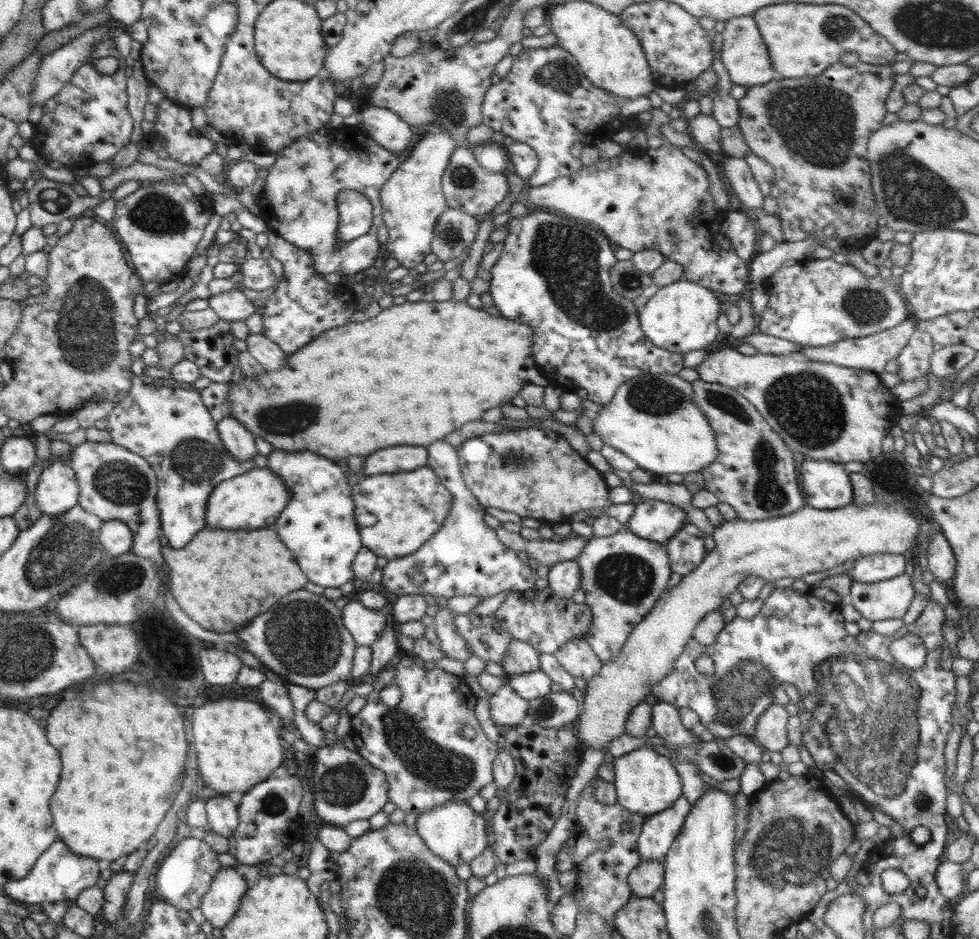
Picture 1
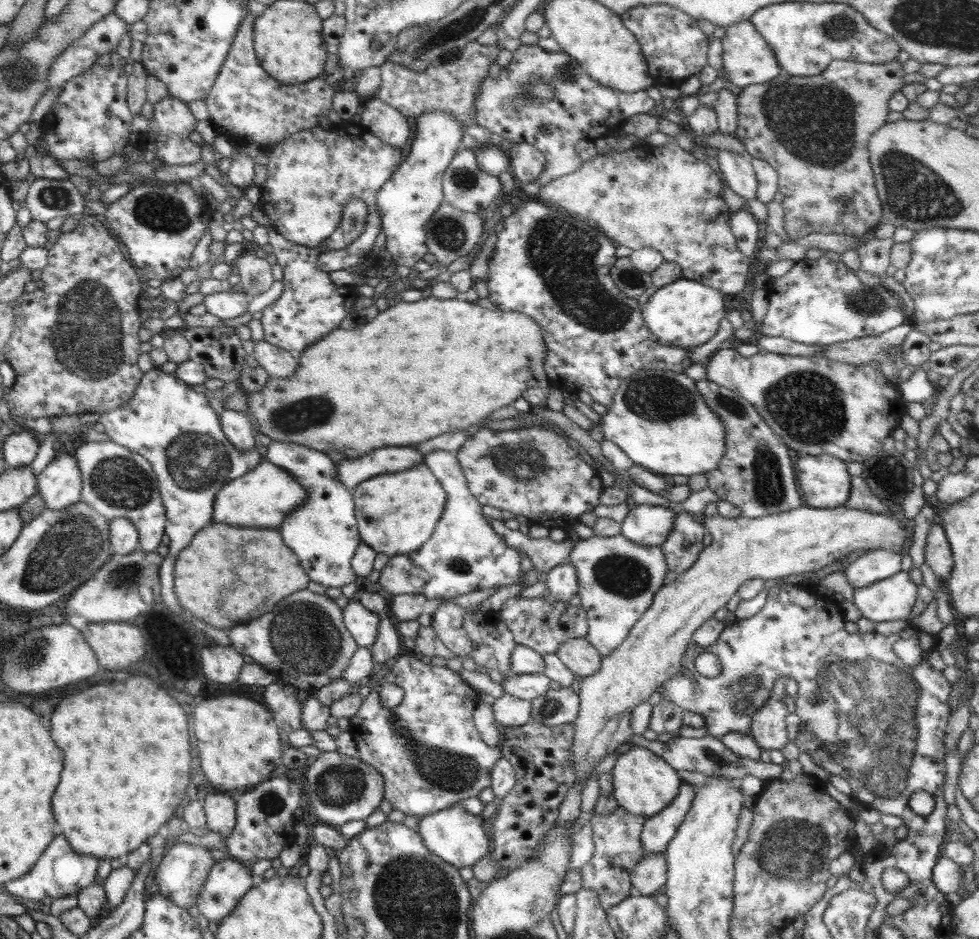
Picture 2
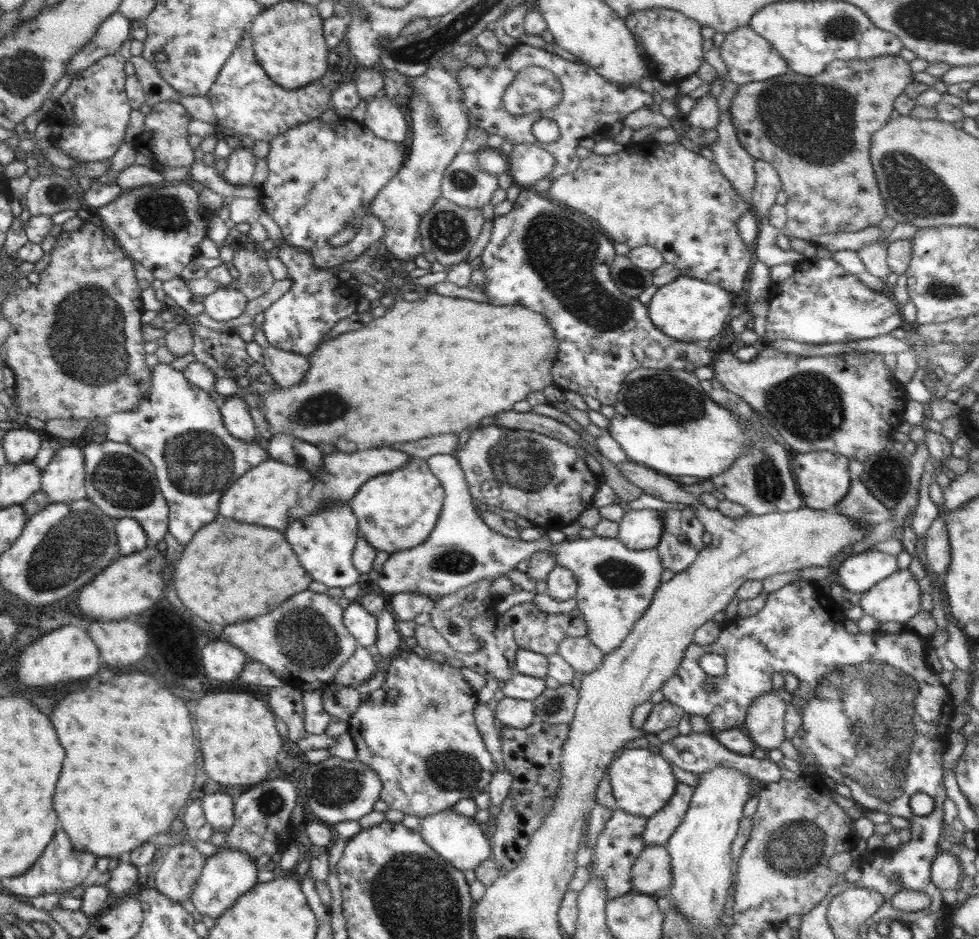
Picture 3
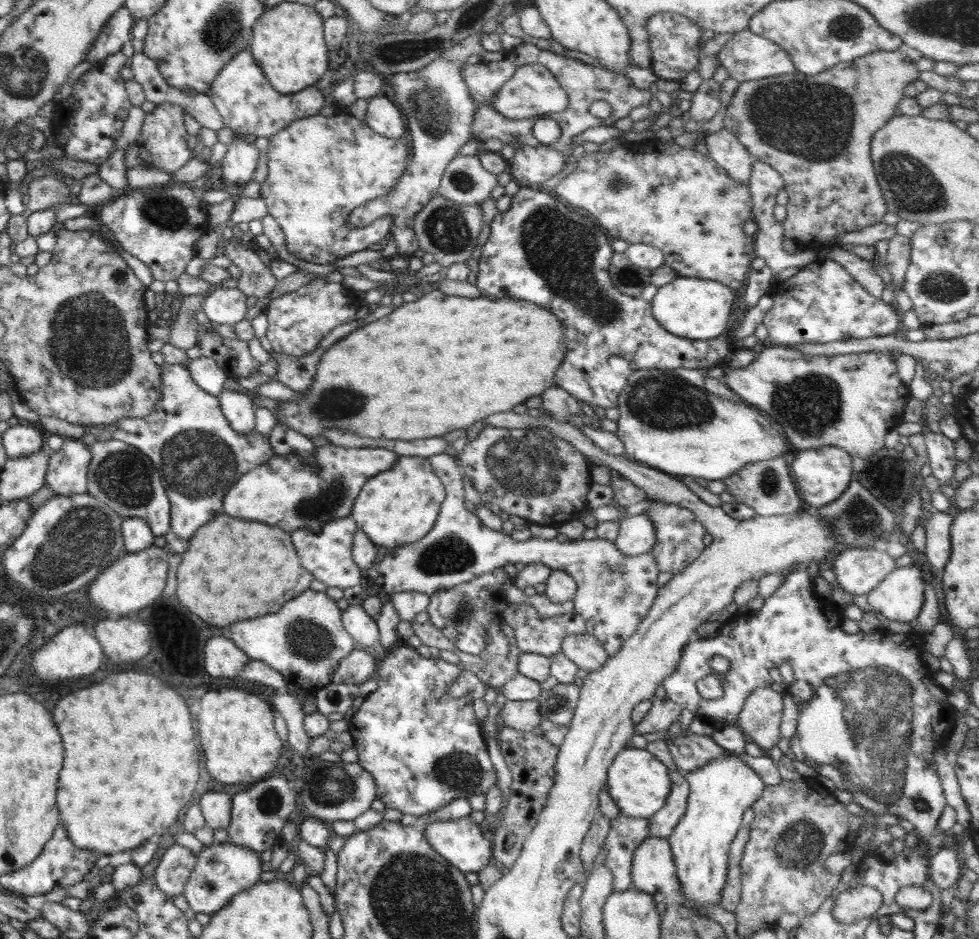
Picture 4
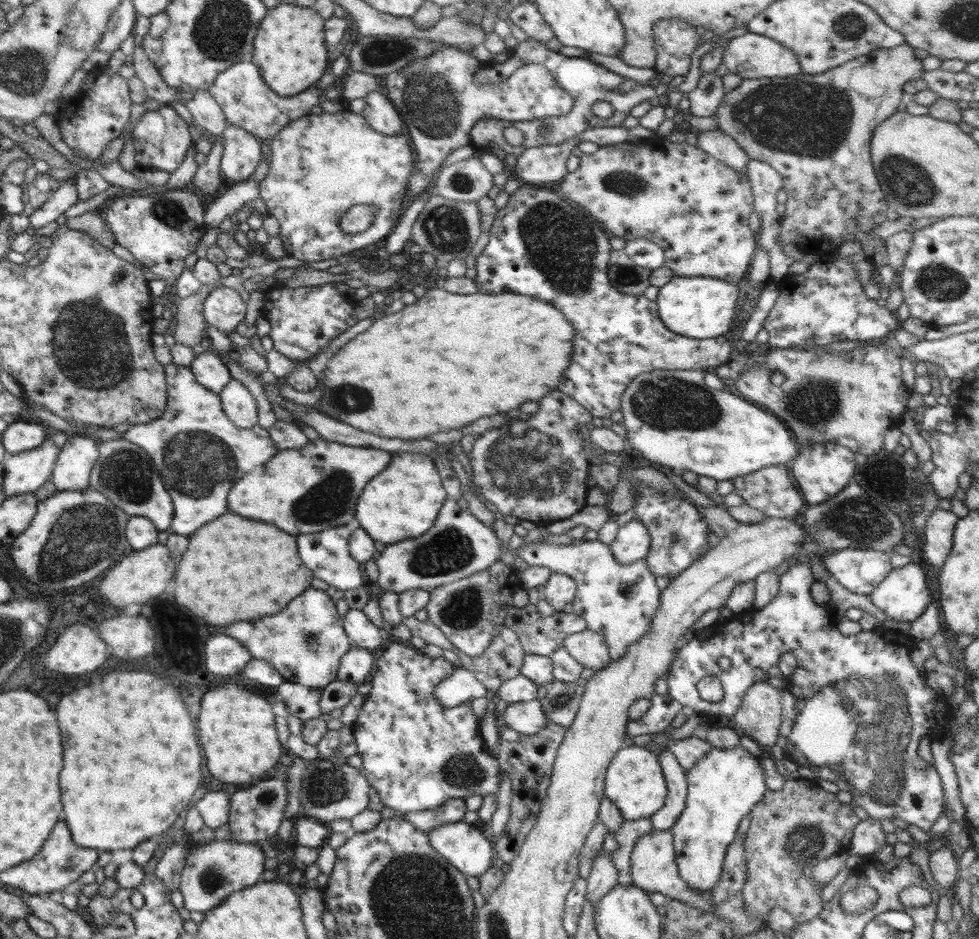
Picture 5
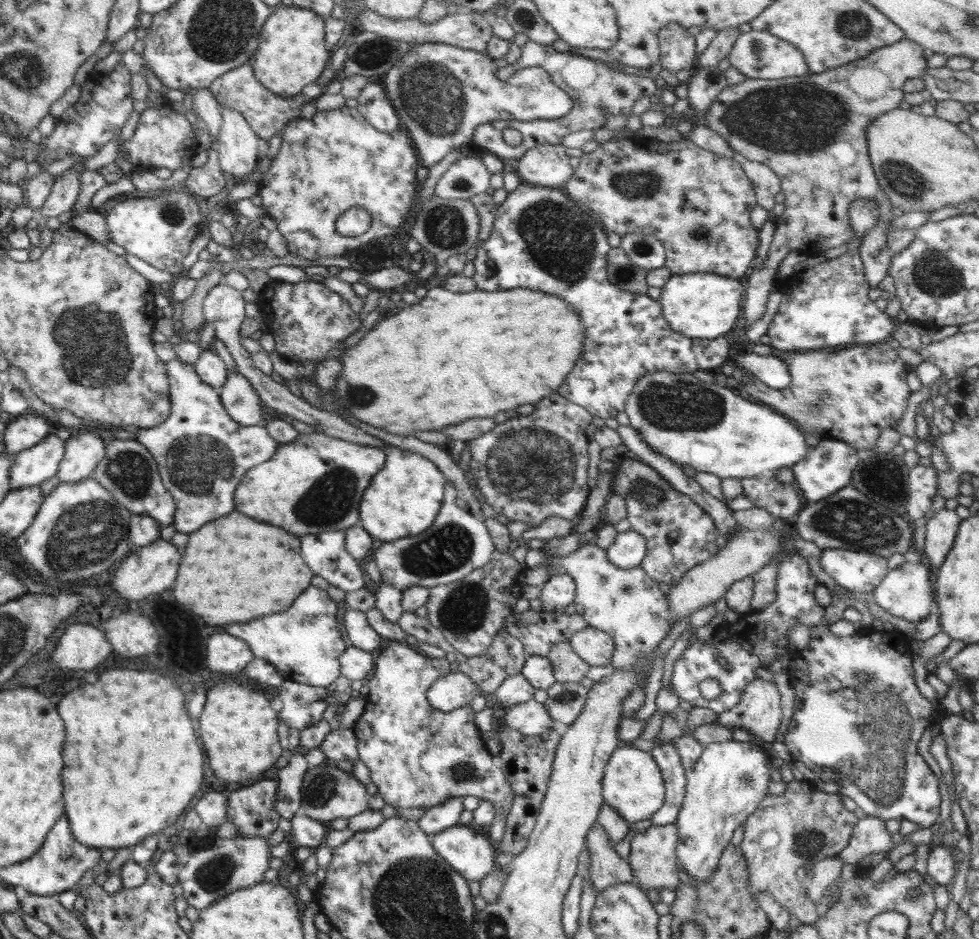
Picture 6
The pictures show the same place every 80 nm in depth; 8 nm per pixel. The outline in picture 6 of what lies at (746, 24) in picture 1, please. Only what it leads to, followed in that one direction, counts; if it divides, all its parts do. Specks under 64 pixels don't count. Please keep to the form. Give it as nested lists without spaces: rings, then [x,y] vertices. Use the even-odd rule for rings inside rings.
[[[750,30],[749,32],[740,33],[727,57],[731,66],[737,68],[746,77],[753,79],[772,80],[810,74],[804,55],[796,46],[761,30]]]

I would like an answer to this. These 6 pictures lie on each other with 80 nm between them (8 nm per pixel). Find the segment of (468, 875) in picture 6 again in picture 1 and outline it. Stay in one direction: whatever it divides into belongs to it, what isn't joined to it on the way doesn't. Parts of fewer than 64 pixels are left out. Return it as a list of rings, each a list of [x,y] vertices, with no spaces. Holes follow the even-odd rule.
[[[450,800],[446,805],[438,806],[418,815],[415,828],[425,845],[436,856],[443,858],[452,866],[459,864],[470,864],[470,861],[480,856],[484,849],[491,843],[491,838],[486,833],[485,815],[478,814],[472,810],[469,801]]]

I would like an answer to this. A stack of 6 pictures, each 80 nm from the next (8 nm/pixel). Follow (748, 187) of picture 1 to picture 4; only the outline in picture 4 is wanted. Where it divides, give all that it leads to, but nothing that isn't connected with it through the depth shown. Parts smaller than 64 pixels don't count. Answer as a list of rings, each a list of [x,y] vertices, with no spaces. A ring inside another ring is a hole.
[[[722,129],[707,136],[703,143],[712,160],[722,170],[726,170],[728,176],[740,184],[750,184],[752,166],[756,159],[740,144],[733,132]]]

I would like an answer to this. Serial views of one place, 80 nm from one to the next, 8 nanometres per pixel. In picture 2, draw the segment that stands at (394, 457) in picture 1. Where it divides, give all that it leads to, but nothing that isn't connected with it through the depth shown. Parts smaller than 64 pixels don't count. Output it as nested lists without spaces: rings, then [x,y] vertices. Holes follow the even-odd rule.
[[[414,446],[380,448],[374,450],[374,454],[368,452],[356,460],[343,459],[335,463],[336,476],[346,488],[354,488],[370,476],[411,469],[415,464],[422,463],[423,458],[424,454]]]

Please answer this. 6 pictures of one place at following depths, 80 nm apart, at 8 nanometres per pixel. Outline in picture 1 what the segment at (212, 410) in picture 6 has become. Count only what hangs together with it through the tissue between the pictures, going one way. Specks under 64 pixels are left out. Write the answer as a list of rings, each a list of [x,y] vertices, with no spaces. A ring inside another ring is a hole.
[[[139,374],[132,379],[128,394],[114,405],[108,414],[107,431],[110,440],[126,450],[139,454],[149,462],[157,476],[157,507],[160,509],[161,532],[173,549],[184,548],[196,532],[204,528],[208,497],[220,482],[244,474],[252,469],[254,461],[237,461],[223,445],[208,408],[202,403],[200,392],[153,384],[153,379]]]

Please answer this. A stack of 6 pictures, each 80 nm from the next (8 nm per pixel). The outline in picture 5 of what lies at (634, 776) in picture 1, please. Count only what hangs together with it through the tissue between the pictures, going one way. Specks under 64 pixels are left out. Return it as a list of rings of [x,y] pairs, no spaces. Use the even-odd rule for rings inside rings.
[[[634,745],[629,748],[620,748],[616,752],[605,774],[603,794],[617,806],[624,819],[648,819],[664,806],[667,795],[666,783],[657,756],[647,748]]]

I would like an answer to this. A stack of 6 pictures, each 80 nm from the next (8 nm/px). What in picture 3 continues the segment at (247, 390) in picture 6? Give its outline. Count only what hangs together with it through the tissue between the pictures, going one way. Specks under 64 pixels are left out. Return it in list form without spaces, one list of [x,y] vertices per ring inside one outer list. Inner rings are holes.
[[[241,393],[226,396],[219,408],[228,432],[237,439],[249,443],[256,437],[256,427],[249,414],[249,407]]]

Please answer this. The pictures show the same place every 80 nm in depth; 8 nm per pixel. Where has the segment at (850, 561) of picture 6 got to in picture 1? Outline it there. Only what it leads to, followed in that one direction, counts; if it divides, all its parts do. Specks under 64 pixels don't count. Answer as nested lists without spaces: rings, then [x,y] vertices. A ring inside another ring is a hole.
[[[874,553],[854,560],[849,576],[856,582],[873,583],[905,574],[908,557],[901,554]]]

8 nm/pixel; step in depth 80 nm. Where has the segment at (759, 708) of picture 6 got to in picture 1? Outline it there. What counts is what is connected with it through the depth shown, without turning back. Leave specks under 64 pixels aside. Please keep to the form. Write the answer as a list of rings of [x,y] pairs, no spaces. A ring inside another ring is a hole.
[[[773,702],[757,718],[755,733],[752,738],[758,745],[772,752],[781,752],[789,745],[787,724],[790,713],[785,706]]]

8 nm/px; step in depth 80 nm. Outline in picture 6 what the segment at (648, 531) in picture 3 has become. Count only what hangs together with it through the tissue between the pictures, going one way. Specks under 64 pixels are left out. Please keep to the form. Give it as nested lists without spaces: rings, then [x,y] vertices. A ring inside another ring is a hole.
[[[631,528],[629,531],[618,533],[606,551],[612,564],[630,570],[641,566],[647,555],[647,542],[639,531]]]

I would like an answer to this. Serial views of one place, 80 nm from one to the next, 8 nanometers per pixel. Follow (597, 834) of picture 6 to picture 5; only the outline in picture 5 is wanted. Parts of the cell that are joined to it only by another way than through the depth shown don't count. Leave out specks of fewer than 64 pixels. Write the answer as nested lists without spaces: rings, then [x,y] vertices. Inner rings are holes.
[[[600,849],[594,857],[594,862],[587,878],[586,902],[593,908],[606,896],[612,888],[618,885],[618,871],[611,859],[611,853]]]

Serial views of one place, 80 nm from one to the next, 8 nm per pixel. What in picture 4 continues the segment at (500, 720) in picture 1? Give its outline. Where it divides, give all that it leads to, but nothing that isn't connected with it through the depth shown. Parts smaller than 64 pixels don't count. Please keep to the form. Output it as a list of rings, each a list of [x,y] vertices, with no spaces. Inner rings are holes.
[[[507,700],[499,711],[504,724],[514,730],[528,732],[534,730],[541,723],[541,714],[537,700],[512,701]]]

